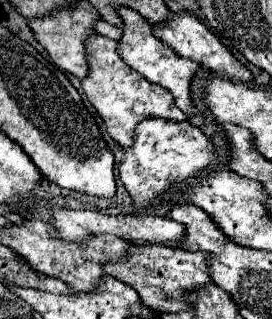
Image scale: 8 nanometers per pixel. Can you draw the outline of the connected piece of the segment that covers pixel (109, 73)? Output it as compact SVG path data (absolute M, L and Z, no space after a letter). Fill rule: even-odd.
M91 36L87 40L87 62L89 62L89 76L81 82L87 98L101 114L107 132L111 138L121 144L121 148L133 146L133 136L137 124L141 120L153 116L153 118L165 118L173 122L185 122L187 116L175 106L175 100L169 90L161 88L159 84L153 84L145 80L139 72L129 68L125 62L121 62L121 56L117 52L117 42L109 40L105 36Z

